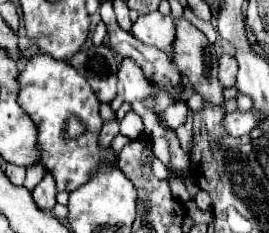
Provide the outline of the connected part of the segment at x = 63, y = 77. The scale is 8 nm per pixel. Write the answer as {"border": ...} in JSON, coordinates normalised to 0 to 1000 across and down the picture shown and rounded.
{"border":[[[134,232],[67,318],[67,369],[67,446],[141,549],[149,695],[201,755],[216,824],[268,824],[305,798],[349,738],[372,678],[409,695],[431,687],[431,652],[416,635],[364,635],[364,567],[379,549],[372,438],[275,283],[201,258],[178,232]]]}

